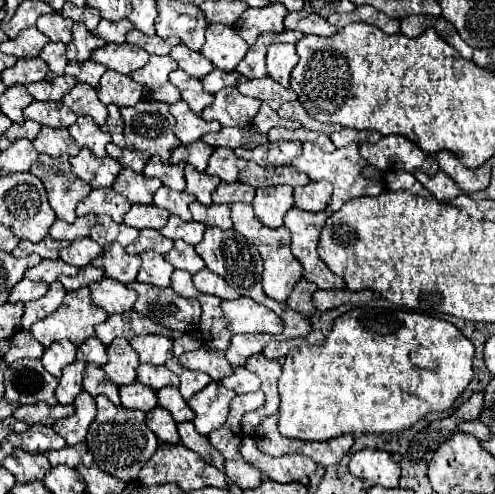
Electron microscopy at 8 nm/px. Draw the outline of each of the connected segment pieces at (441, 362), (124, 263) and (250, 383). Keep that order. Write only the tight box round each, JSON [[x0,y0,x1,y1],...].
[[278,304,474,440],[92,242,140,284],[220,366,260,394]]

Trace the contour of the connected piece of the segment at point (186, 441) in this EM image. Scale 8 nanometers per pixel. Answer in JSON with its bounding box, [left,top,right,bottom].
[178,422,224,470]

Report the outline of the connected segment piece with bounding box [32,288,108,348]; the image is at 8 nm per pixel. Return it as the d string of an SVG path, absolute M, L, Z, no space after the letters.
M82 288L68 292L62 306L54 314L38 320L32 326L32 334L44 348L62 338L68 338L70 342L80 346L86 338L94 336L94 326L98 326L106 318L108 314L90 302L90 290Z

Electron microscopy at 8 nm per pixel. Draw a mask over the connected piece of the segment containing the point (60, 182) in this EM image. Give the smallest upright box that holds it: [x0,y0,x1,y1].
[30,154,90,222]

